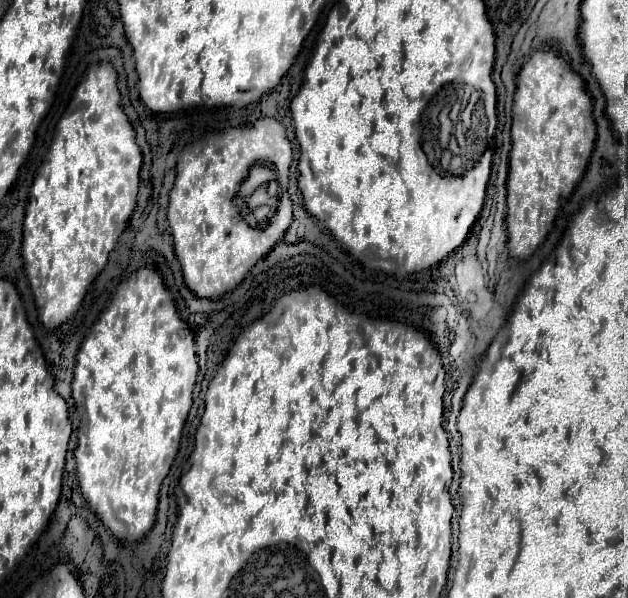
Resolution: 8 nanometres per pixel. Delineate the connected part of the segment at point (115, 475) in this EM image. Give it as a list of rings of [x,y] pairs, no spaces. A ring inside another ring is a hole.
[[[137,269],[117,287],[111,305],[83,339],[71,383],[77,413],[81,417],[75,449],[79,487],[101,523],[119,541],[139,541],[155,525],[159,489],[179,451],[183,423],[193,405],[197,371],[195,339],[179,317],[171,293],[155,269]]]

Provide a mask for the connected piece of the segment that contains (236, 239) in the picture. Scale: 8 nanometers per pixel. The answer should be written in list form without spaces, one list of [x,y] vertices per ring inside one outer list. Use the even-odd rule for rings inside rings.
[[[265,117],[259,119],[251,129],[227,129],[227,131],[210,132],[199,143],[193,143],[191,147],[183,149],[177,165],[177,179],[169,195],[169,229],[173,237],[173,249],[179,259],[183,277],[187,287],[201,299],[219,299],[225,293],[233,291],[245,275],[251,271],[251,267],[263,259],[285,235],[287,227],[293,219],[293,207],[291,199],[287,195],[287,183],[289,183],[289,165],[293,161],[291,143],[285,135],[283,125],[277,119]],[[253,165],[265,165],[275,171],[279,181],[279,207],[275,215],[269,219],[269,225],[265,229],[251,227],[235,207],[235,195],[241,187],[241,183],[247,179],[249,169]]]

